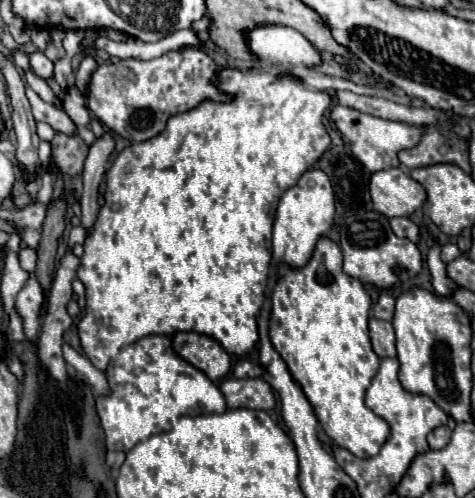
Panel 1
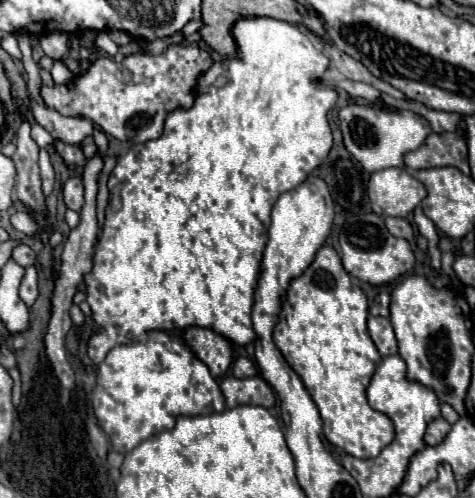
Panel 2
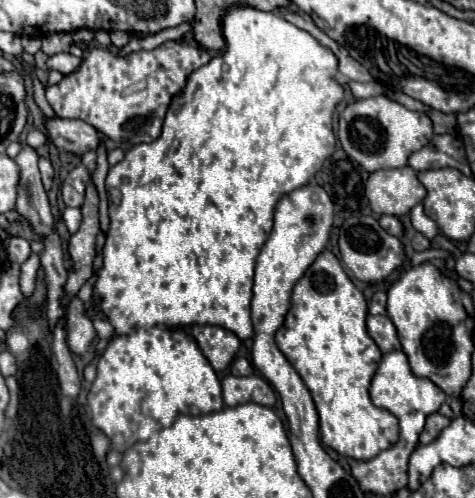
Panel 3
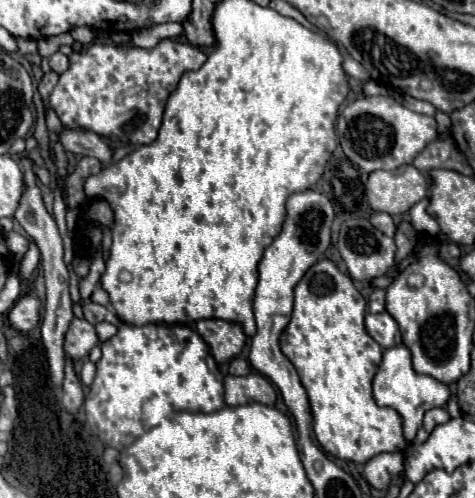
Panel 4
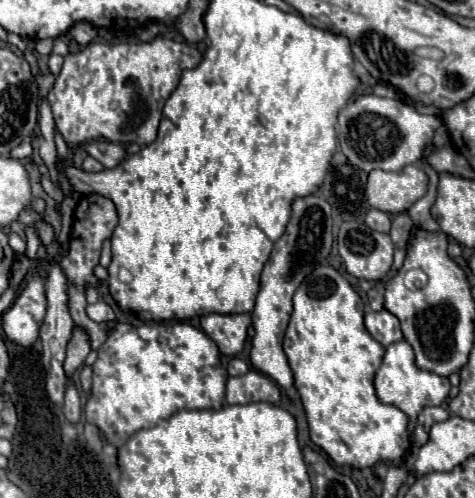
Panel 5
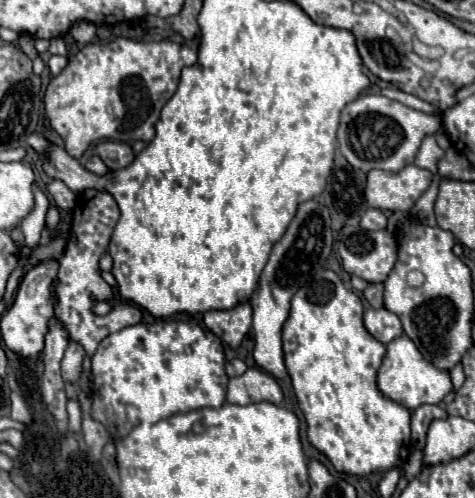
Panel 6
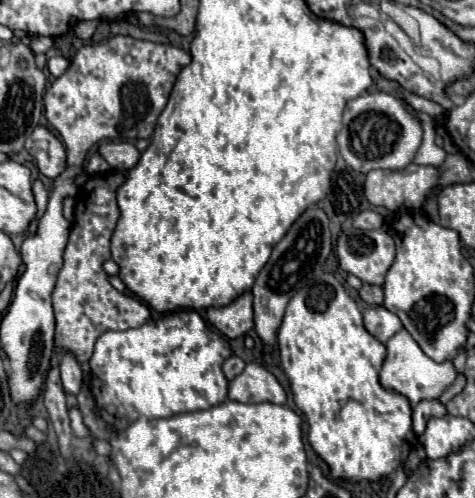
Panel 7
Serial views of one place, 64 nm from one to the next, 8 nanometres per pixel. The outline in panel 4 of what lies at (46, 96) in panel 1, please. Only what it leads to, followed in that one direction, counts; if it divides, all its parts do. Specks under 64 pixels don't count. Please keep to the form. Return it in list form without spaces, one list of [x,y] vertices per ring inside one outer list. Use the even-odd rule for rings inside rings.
[[[160,40],[154,48],[92,44],[86,52],[72,54],[68,70],[60,74],[50,94],[50,106],[68,130],[90,130],[108,140],[124,140],[136,146],[150,144],[158,136],[168,96],[176,90],[186,70],[204,64],[206,54],[176,40]]]

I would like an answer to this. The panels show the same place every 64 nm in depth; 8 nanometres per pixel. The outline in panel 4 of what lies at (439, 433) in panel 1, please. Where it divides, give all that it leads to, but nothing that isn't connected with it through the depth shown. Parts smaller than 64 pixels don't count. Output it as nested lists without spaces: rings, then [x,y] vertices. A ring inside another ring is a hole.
[[[430,408],[430,410],[424,414],[424,422],[422,422],[422,426],[420,426],[414,442],[416,442],[416,444],[424,444],[424,442],[428,440],[428,436],[430,436],[432,428],[438,426],[438,424],[444,424],[444,422],[448,422],[448,420],[450,420],[450,414],[448,414],[446,408]]]

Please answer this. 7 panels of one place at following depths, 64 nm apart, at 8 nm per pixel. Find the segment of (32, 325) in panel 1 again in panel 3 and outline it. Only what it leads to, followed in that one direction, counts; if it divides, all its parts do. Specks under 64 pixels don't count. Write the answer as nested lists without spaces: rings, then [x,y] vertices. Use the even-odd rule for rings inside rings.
[[[32,252],[30,258],[26,262],[22,262],[22,266],[20,266],[20,288],[22,288],[24,296],[30,296],[34,292],[38,268],[40,268],[40,258],[36,252]]]

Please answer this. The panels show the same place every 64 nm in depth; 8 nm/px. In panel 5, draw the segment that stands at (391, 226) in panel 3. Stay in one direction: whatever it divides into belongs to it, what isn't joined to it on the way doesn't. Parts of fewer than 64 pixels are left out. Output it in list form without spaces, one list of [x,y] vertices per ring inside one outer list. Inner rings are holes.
[[[374,208],[366,214],[366,220],[364,222],[366,222],[368,228],[372,228],[376,232],[388,234],[388,230],[390,230],[390,218],[388,218],[388,214],[386,212],[380,212],[380,210],[374,210]]]

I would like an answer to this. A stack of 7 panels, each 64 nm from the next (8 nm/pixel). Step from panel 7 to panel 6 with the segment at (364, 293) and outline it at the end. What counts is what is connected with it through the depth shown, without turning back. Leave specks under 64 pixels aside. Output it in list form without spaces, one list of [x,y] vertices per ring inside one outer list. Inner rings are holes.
[[[368,284],[364,290],[364,298],[370,302],[372,308],[380,308],[384,300],[384,286],[382,284]]]

